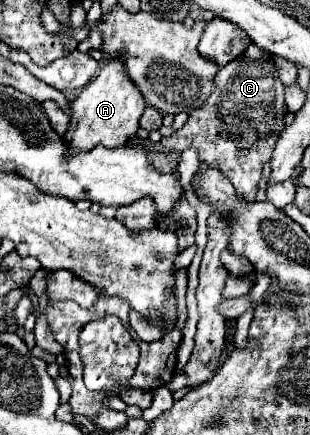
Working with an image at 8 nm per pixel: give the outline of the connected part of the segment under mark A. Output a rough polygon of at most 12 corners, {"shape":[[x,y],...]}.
{"shape":[[120,60],[70,104],[68,152],[126,146],[144,98]]}

